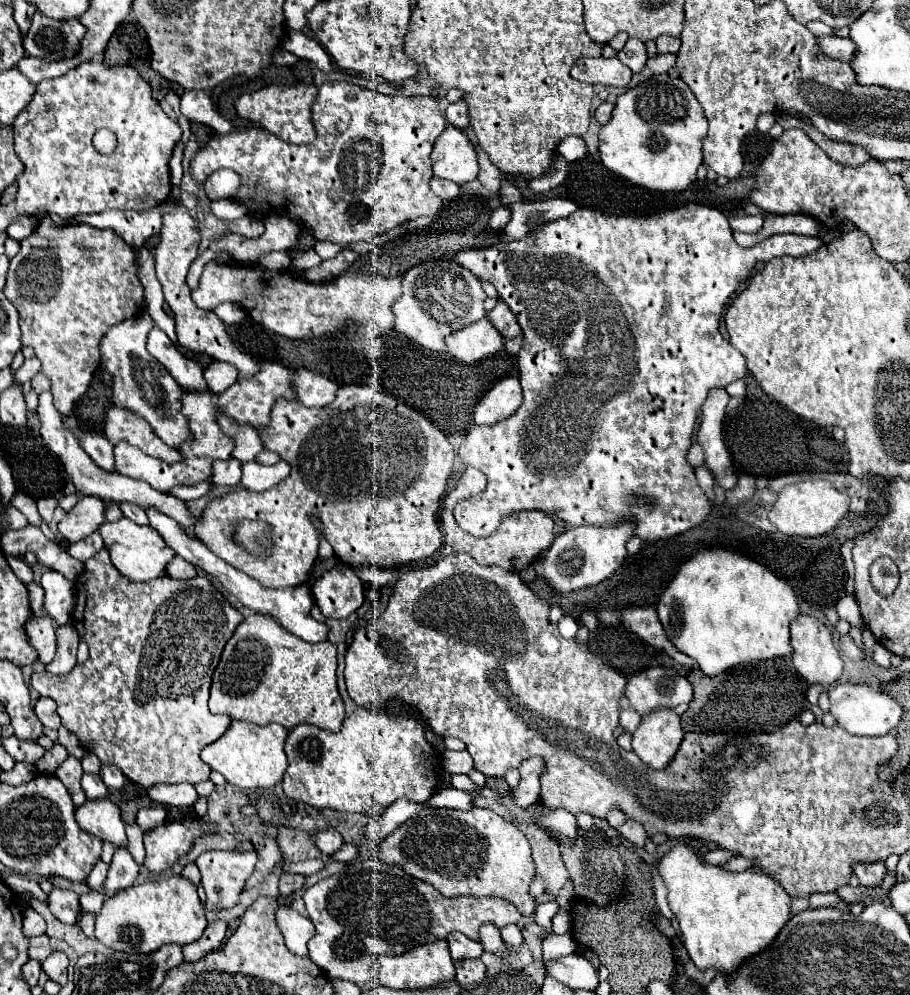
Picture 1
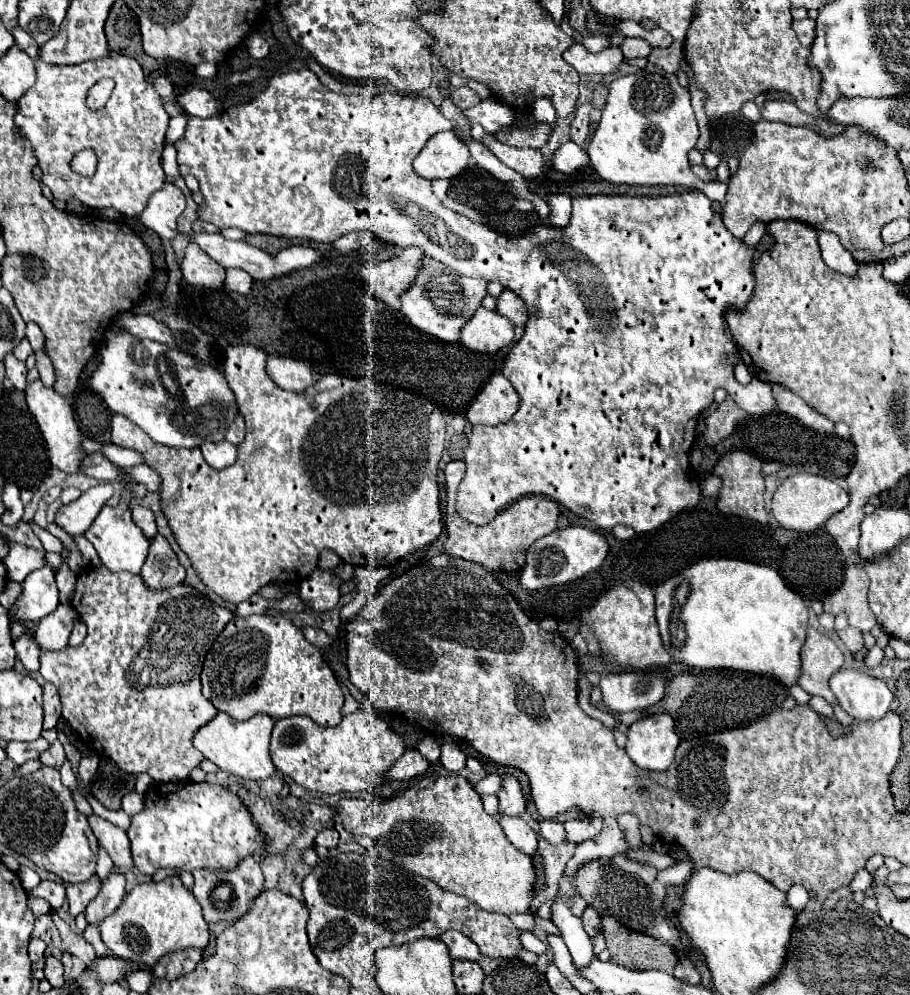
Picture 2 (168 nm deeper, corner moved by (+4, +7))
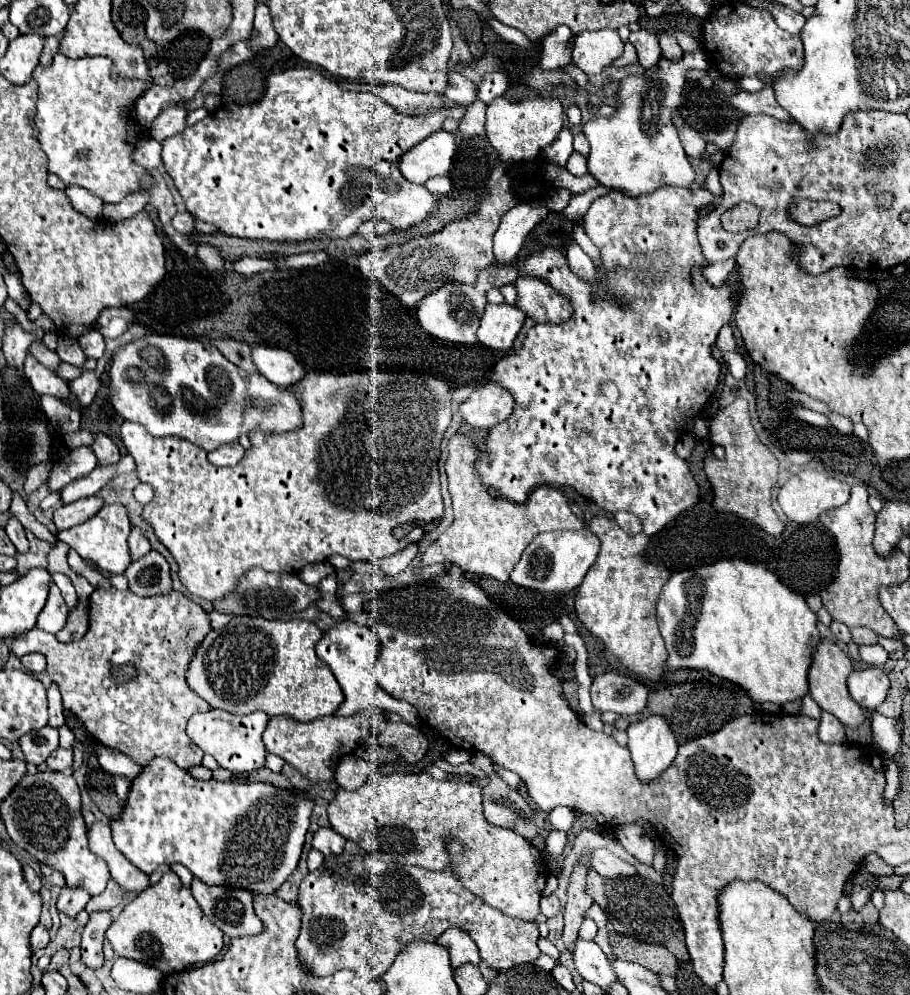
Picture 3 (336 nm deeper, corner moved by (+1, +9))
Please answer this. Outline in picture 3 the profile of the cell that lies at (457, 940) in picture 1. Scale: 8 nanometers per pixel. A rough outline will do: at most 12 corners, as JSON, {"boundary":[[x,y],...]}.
{"boundary":[[459,927],[437,943],[449,949],[453,967],[481,963],[473,939]]}

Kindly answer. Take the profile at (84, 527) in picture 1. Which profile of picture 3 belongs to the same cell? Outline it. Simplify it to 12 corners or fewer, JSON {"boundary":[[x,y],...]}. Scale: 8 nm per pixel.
{"boundary":[[99,495],[61,505],[53,515],[59,531],[89,521],[101,507]]}

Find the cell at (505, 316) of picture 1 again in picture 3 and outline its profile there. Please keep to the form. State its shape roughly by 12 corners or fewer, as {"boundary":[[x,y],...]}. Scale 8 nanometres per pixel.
{"boundary":[[521,275],[515,307],[535,323],[565,323],[573,307]]}

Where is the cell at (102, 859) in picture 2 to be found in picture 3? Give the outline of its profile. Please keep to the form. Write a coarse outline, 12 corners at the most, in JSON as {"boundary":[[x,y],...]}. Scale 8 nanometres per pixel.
{"boundary":[[113,879],[105,891],[87,903],[87,913],[113,909],[123,889]]}

